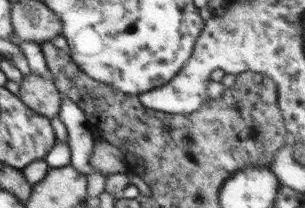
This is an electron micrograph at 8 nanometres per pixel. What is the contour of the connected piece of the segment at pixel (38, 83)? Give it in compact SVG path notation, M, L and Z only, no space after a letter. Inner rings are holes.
M30 73L22 77L19 87L19 99L36 114L50 119L59 116L62 94L52 79Z

